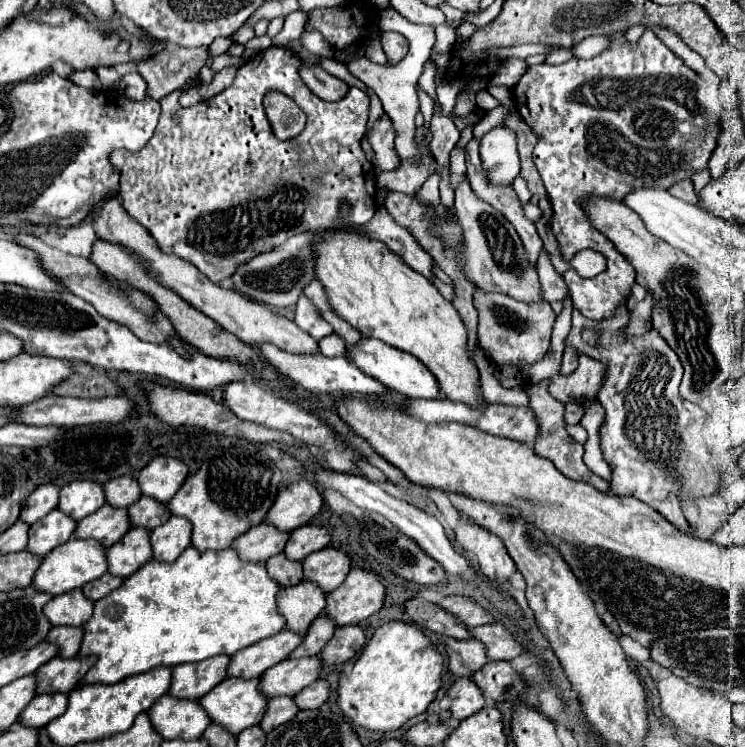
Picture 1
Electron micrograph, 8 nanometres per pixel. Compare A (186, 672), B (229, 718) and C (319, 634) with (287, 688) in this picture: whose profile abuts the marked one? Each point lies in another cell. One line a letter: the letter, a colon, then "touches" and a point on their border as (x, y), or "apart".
A: apart
B: touches (261, 690)
C: touches (304, 656)

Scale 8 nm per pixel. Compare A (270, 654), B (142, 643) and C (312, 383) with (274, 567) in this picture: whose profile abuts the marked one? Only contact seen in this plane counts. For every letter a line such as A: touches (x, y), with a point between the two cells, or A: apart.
A: apart
B: touches (271, 576)
C: apart

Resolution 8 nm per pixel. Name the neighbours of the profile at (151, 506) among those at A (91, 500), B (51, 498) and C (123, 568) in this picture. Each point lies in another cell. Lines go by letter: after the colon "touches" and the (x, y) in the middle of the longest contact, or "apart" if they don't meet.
A: apart
B: apart
C: touches (143, 527)

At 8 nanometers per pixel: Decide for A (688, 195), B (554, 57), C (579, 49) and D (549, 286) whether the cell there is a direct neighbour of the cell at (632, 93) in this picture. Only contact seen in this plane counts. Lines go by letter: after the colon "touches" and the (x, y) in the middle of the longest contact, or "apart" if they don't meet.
A: touches (677, 180)
B: touches (558, 64)
C: touches (597, 54)
D: touches (567, 285)

